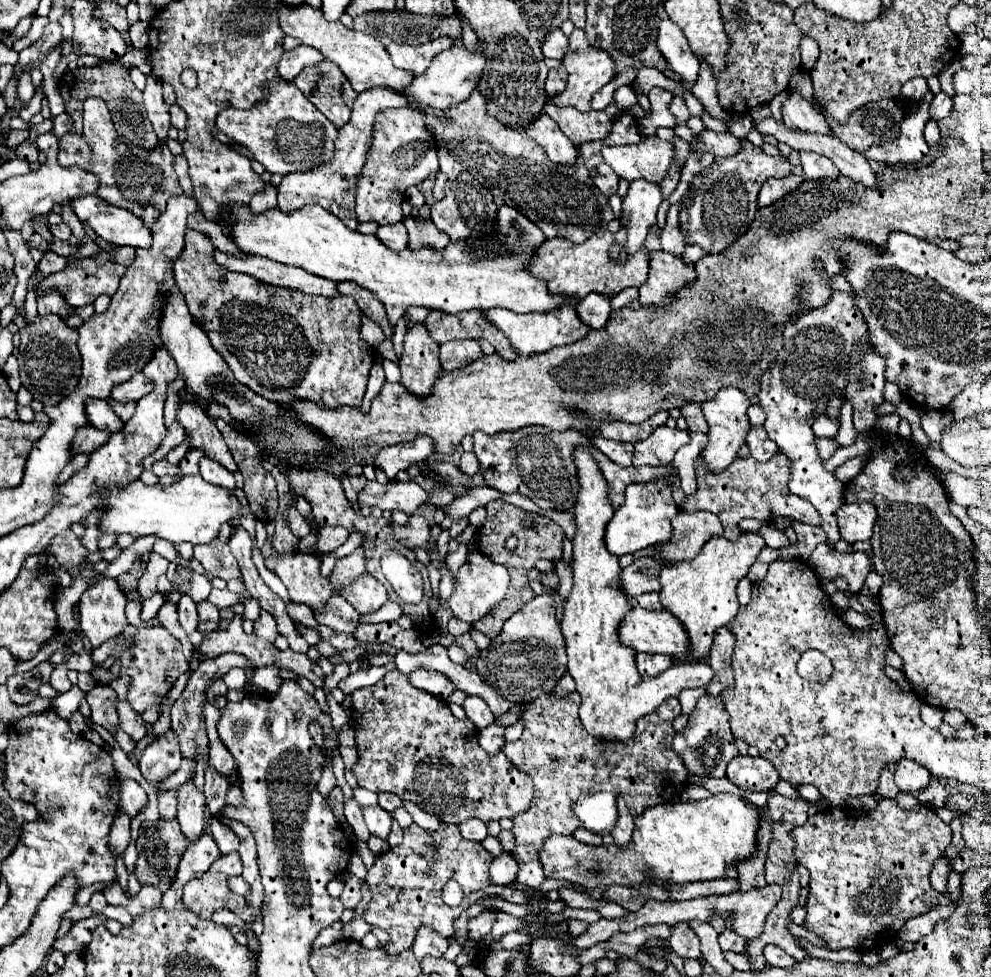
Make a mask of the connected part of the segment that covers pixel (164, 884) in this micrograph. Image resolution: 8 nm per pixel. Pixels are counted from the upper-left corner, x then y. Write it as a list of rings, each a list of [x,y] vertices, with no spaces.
[[[159,818],[157,822],[141,822],[139,828],[139,838],[137,838],[137,852],[139,860],[135,866],[135,874],[141,884],[153,884],[161,890],[167,890],[171,886],[171,880],[175,880],[179,856],[183,856],[183,848],[187,848],[187,838],[183,836],[177,818],[173,820],[163,820]]]

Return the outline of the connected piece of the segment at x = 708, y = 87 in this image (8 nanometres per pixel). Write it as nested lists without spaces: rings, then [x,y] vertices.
[[[700,60],[699,76],[697,76],[697,82],[693,86],[693,94],[705,104],[707,112],[713,116],[713,118],[719,118],[719,120],[725,120],[725,110],[721,108],[719,100],[717,100],[717,94],[715,94],[715,76],[707,70],[707,64]]]

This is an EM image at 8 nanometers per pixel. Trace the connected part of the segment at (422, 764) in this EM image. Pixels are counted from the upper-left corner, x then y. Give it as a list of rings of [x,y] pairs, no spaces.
[[[389,670],[377,684],[373,686],[365,686],[365,688],[359,688],[353,692],[353,712],[351,712],[351,718],[349,718],[349,724],[353,726],[355,730],[355,750],[359,754],[359,760],[357,764],[353,764],[353,774],[357,778],[357,782],[371,790],[371,792],[393,792],[397,794],[401,800],[409,800],[409,802],[415,802],[419,808],[423,808],[427,814],[433,814],[437,816],[439,820],[443,820],[445,824],[461,824],[463,820],[469,820],[469,818],[479,818],[483,822],[491,822],[491,820],[503,820],[503,818],[515,818],[517,814],[525,812],[531,804],[531,798],[533,798],[533,784],[531,784],[531,778],[525,774],[525,772],[519,772],[505,756],[503,750],[499,750],[497,754],[489,754],[487,750],[483,750],[479,746],[479,730],[475,728],[475,724],[471,724],[471,720],[459,720],[451,714],[447,702],[443,700],[435,700],[435,696],[427,696],[427,692],[419,692],[405,674],[401,674],[399,670]]]

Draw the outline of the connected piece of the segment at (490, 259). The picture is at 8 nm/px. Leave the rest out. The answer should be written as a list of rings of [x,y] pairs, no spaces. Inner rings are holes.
[[[229,204],[229,212],[221,224],[227,226],[227,238],[235,242],[237,250],[299,266],[333,282],[357,282],[385,304],[393,328],[409,306],[425,306],[447,314],[497,306],[513,312],[549,312],[567,302],[563,296],[551,296],[547,284],[527,272],[529,260],[535,248],[545,242],[545,236],[531,220],[509,206],[499,208],[497,230],[487,240],[449,244],[439,252],[429,248],[393,252],[375,236],[349,230],[321,206],[305,206],[293,212],[273,208],[263,214],[253,214],[247,204]]]

